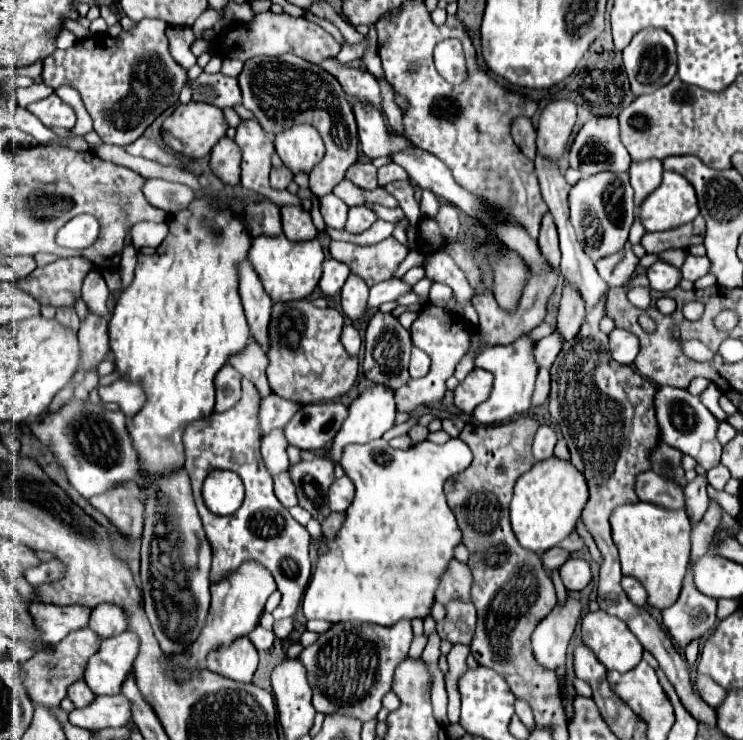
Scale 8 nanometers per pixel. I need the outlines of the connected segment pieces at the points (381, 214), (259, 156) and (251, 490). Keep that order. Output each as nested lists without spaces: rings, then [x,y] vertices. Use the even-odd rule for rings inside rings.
[[[366,203],[365,205],[372,208],[380,219],[387,222],[395,223],[405,218],[405,214],[400,207],[391,209],[381,205],[372,205],[369,203]]]
[[[242,120],[236,128],[234,142],[242,150],[242,186],[252,190],[278,206],[300,204],[300,198],[288,190],[270,188],[271,157],[274,152],[272,136],[268,136],[256,120]]]
[[[242,380],[242,400],[226,412],[212,412],[212,416],[198,420],[196,424],[188,424],[184,432],[184,448],[186,448],[186,472],[192,482],[194,502],[198,514],[204,524],[206,538],[212,546],[212,568],[210,568],[210,582],[218,582],[226,572],[238,568],[240,562],[246,560],[260,560],[270,574],[274,576],[278,590],[282,592],[282,606],[284,618],[296,614],[304,590],[310,580],[310,534],[308,530],[298,524],[290,512],[278,502],[272,492],[272,478],[260,460],[260,434],[258,434],[258,416],[260,396],[250,380]],[[210,470],[234,470],[242,476],[246,486],[246,498],[242,506],[228,516],[212,514],[200,496],[202,482]]]

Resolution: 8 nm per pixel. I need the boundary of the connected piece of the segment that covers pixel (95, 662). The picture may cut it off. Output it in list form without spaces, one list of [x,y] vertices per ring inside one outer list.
[[[128,630],[122,632],[120,636],[102,640],[100,650],[94,656],[90,656],[86,672],[84,672],[84,678],[86,678],[86,684],[90,686],[90,690],[94,694],[118,694],[120,684],[126,680],[128,672],[132,670],[132,660],[136,658],[136,648],[138,648],[136,636],[132,636],[132,632],[128,632]]]

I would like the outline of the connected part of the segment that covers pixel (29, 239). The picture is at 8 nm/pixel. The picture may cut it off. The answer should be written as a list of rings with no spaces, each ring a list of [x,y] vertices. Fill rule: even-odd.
[[[54,146],[18,148],[12,156],[12,166],[14,166],[14,178],[18,178],[18,196],[14,202],[16,204],[14,228],[16,234],[20,236],[18,242],[20,254],[34,256],[38,252],[46,252],[56,254],[60,258],[72,256],[68,250],[56,246],[54,242],[56,232],[80,212],[90,212],[102,224],[100,234],[102,239],[98,237],[96,241],[98,245],[84,249],[81,255],[94,264],[100,264],[100,268],[118,270],[122,248],[132,226],[144,220],[164,222],[168,216],[164,210],[154,208],[152,204],[146,202],[142,194],[144,184],[142,176],[124,166],[100,160],[90,152],[74,152],[70,148],[54,148]],[[104,238],[106,245],[101,244]]]

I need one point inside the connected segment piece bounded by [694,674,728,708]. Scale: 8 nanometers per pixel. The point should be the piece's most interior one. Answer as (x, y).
(712, 693)

